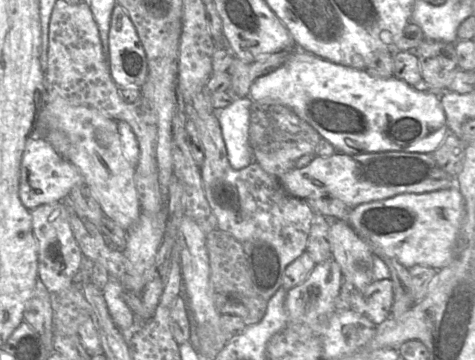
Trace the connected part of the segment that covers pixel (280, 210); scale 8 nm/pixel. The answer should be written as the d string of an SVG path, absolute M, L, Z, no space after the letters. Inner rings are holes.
M194 108L189 114L195 122L200 140L204 147L205 158L200 172L206 199L217 219L217 228L231 234L243 247L248 269L256 292L268 301L282 286L286 267L306 251L307 240L312 223L317 215L305 200L290 195L280 180L266 173L258 163L235 170L228 160L226 145L216 115L200 117Z

